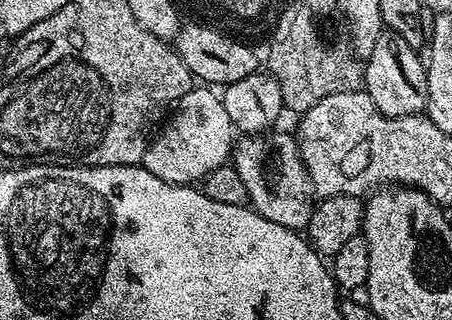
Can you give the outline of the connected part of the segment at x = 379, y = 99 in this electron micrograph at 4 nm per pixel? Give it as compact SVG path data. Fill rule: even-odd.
M387 31L378 35L378 43L374 43L374 51L370 51L363 70L363 92L374 99L374 107L378 107L378 111L388 117L405 117L425 112L428 104L428 71L421 54L410 47L402 35Z

